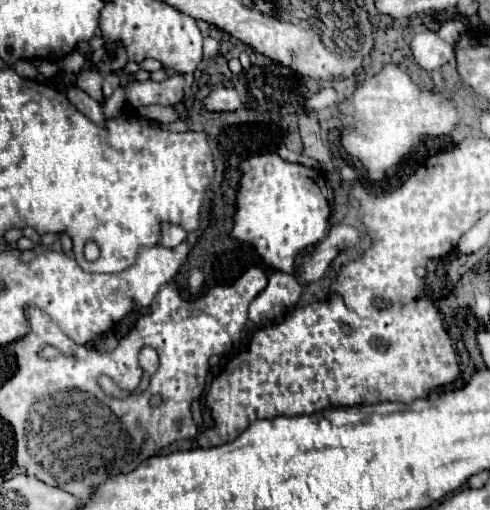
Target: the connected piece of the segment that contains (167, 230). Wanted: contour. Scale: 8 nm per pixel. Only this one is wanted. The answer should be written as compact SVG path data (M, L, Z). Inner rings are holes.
M161 223L161 243L165 247L177 247L187 237L183 227L177 227L173 223Z

